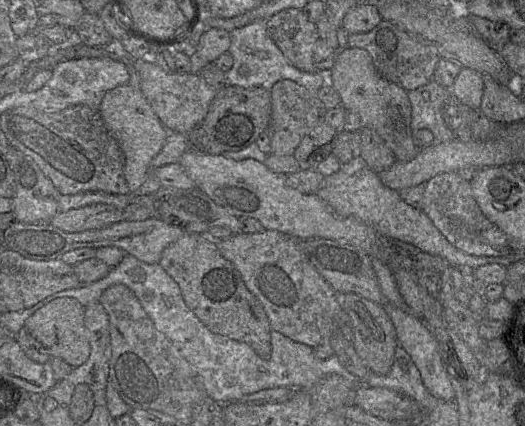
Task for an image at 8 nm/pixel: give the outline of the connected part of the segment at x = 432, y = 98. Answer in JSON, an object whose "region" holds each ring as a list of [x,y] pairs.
{"region":[[[434,80],[415,90],[407,91],[411,104],[410,128],[412,131],[430,130],[433,134],[433,144],[456,139],[442,116],[442,109],[449,92],[450,89],[439,85]]]}

